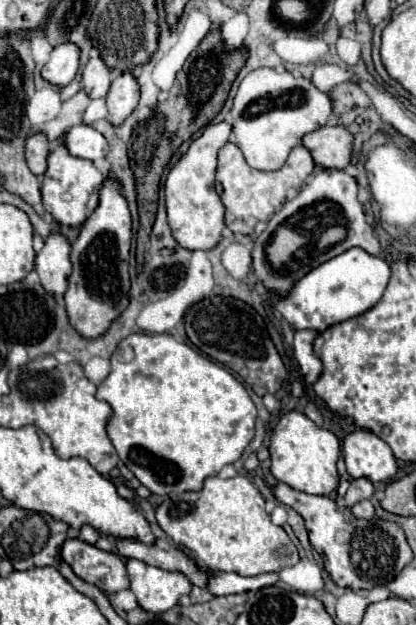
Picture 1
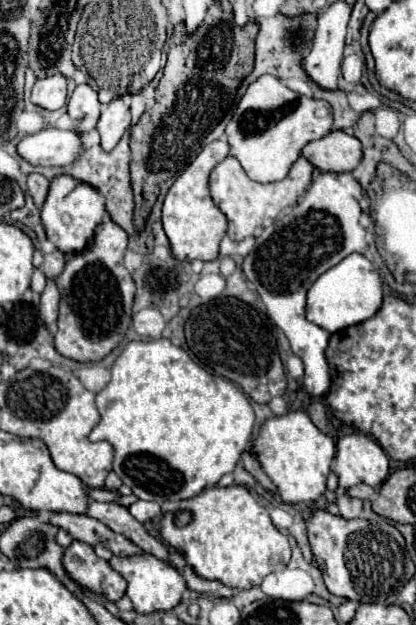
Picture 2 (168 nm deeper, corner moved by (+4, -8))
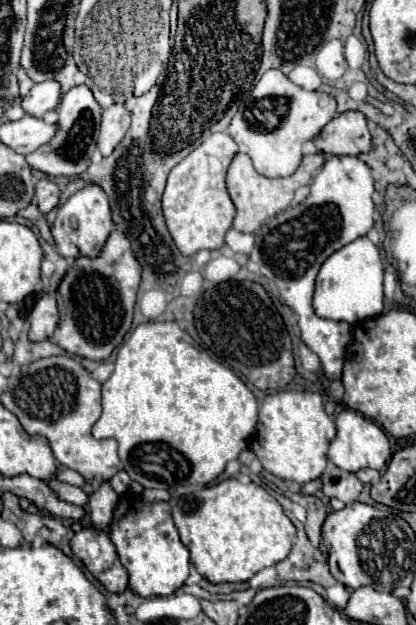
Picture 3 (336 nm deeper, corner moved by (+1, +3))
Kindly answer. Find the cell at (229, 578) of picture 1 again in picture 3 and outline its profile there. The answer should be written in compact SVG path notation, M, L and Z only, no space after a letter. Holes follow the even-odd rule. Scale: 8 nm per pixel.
M56 478L46 480L46 484L56 492L56 496L58 496L60 500L64 500L64 502L68 502L68 504L78 504L78 506L82 506L82 504L88 500L88 496L86 496L78 486L58 482Z

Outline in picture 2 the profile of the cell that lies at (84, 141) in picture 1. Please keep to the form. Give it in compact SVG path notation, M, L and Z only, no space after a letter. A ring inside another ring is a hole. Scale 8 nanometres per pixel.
M55 127L27 135L17 145L19 155L31 165L65 167L77 159L83 141L75 131L61 131Z

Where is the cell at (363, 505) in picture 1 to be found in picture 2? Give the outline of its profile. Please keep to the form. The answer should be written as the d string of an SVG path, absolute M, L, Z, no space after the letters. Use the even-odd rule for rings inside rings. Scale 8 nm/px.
M341 495L337 499L337 505L339 505L339 511L341 511L341 517L345 517L345 519L357 519L363 513L363 501L347 497L347 495Z

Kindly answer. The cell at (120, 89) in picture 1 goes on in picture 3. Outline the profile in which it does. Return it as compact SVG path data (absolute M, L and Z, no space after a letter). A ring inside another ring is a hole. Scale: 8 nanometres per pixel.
M114 104L102 112L102 128L96 140L102 156L110 156L130 128L130 112L124 104Z

